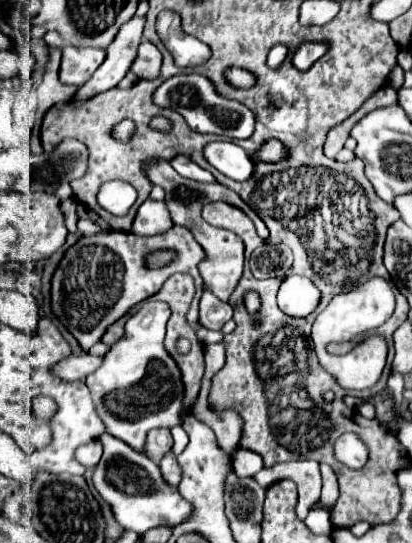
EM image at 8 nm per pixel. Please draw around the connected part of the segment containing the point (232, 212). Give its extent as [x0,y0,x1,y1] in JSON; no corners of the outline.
[201,201,261,260]

